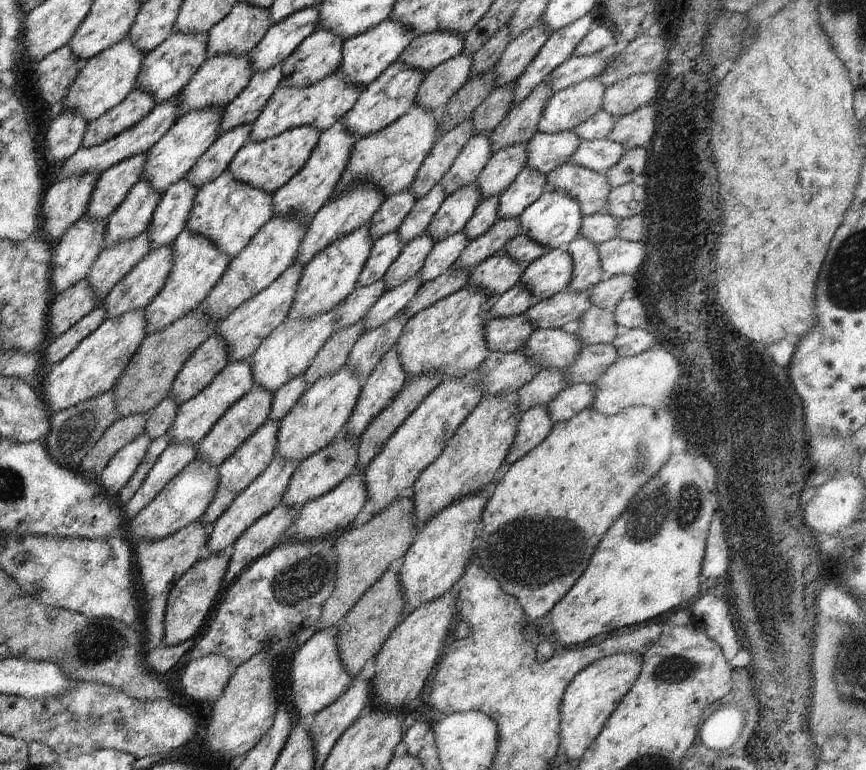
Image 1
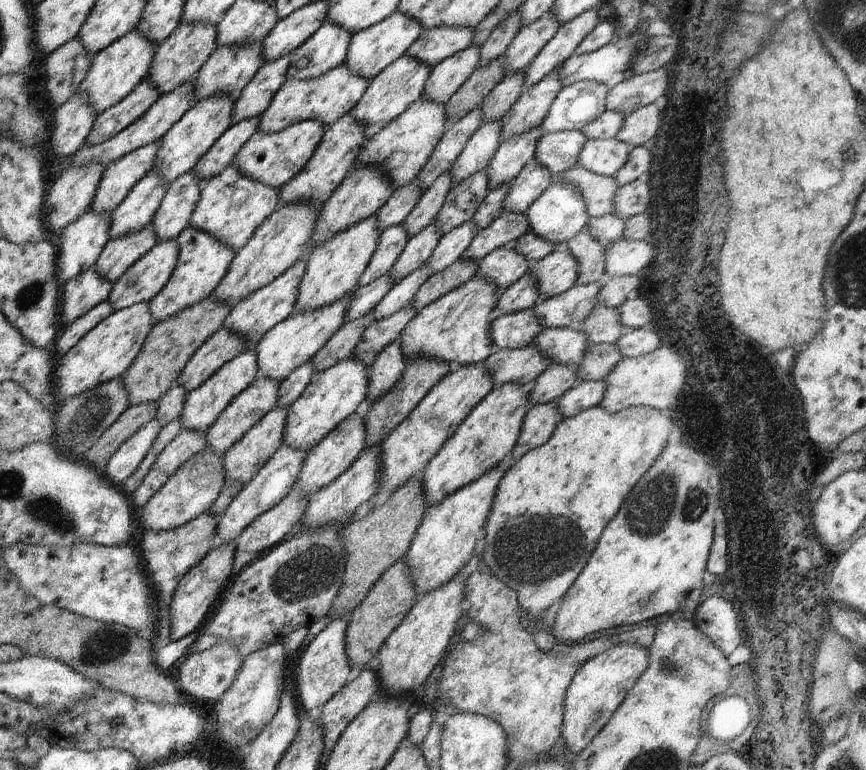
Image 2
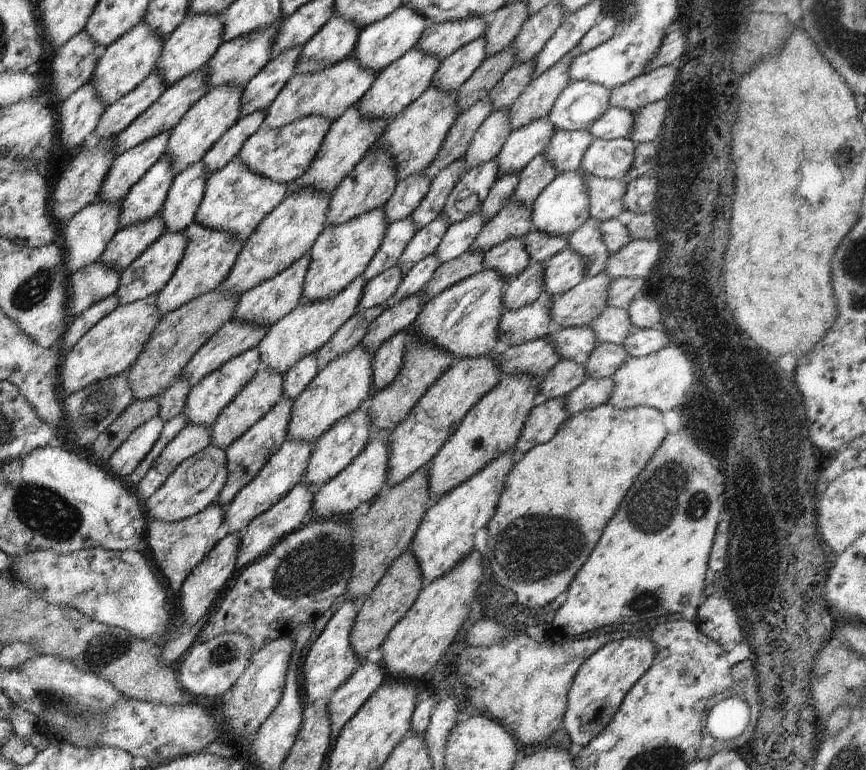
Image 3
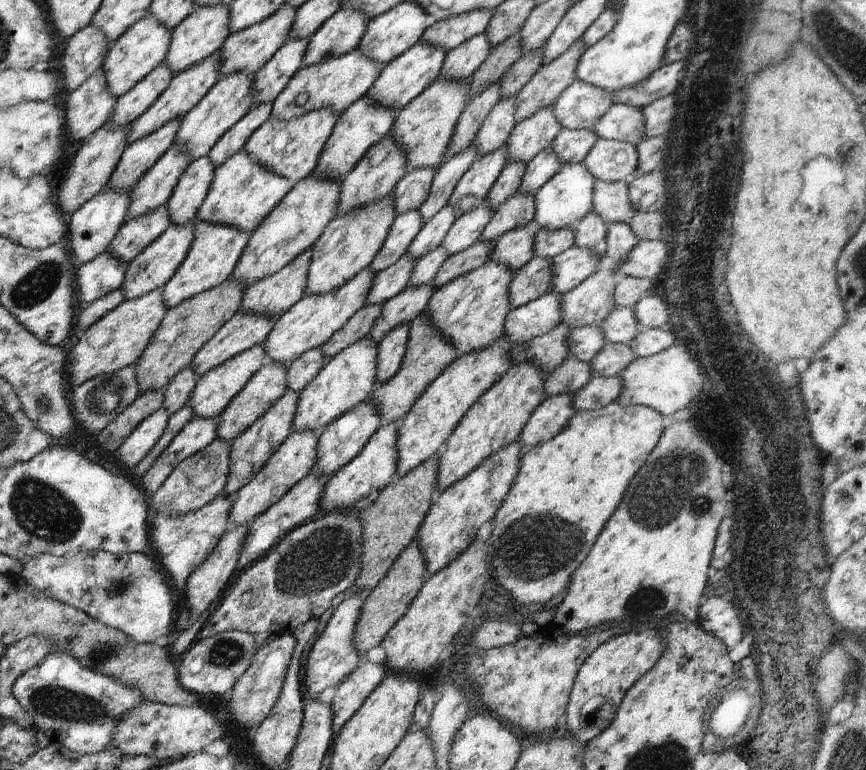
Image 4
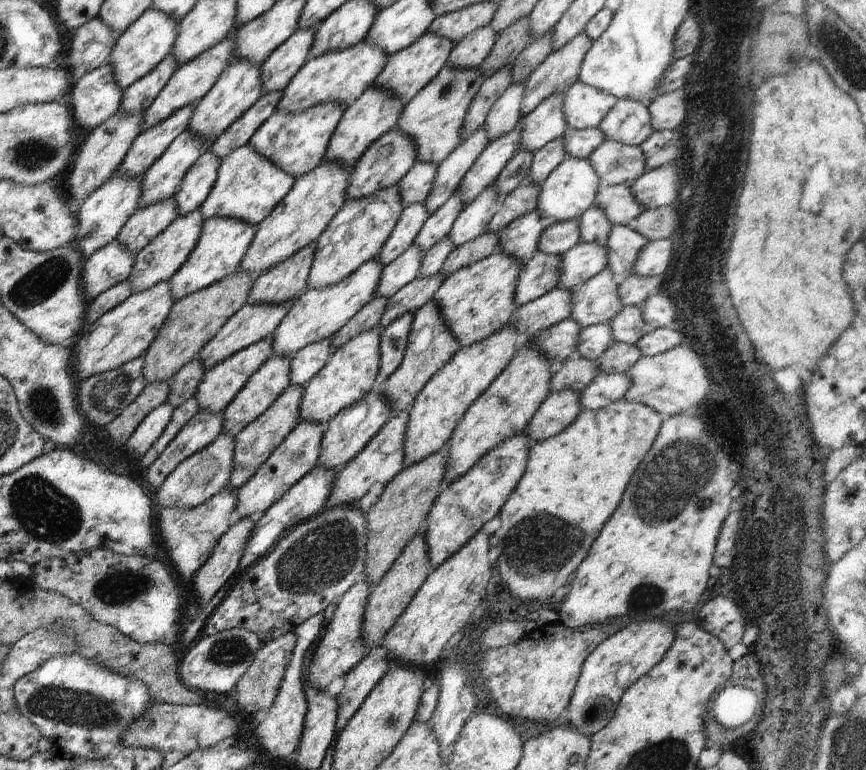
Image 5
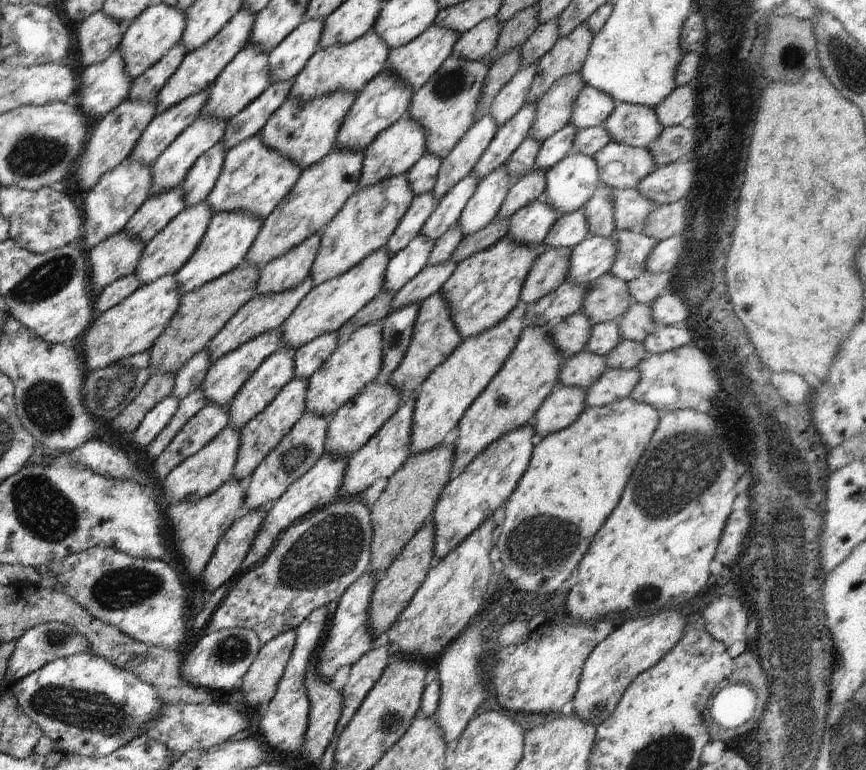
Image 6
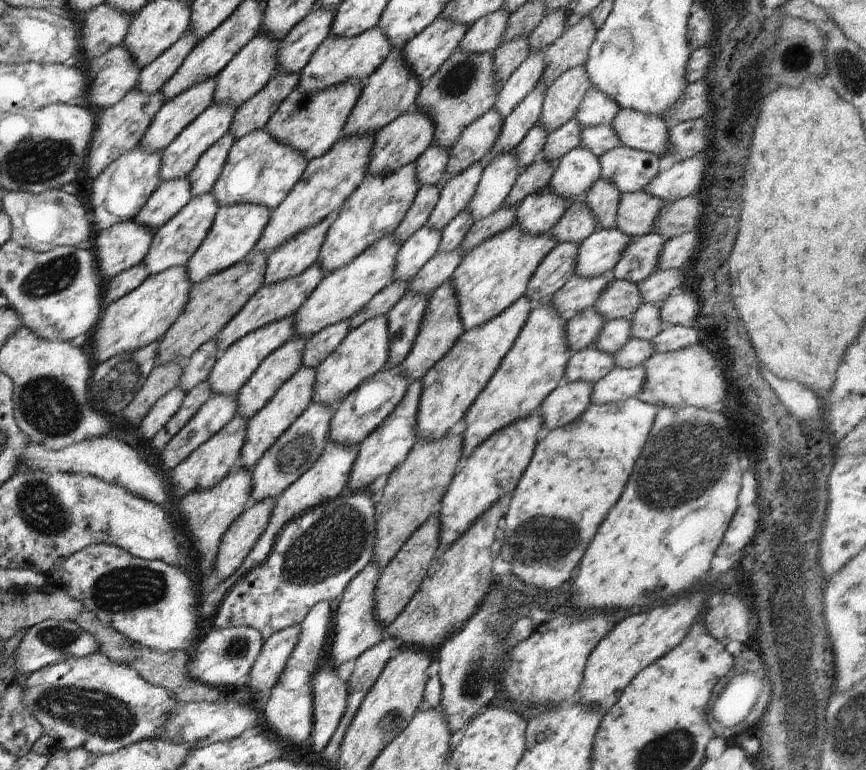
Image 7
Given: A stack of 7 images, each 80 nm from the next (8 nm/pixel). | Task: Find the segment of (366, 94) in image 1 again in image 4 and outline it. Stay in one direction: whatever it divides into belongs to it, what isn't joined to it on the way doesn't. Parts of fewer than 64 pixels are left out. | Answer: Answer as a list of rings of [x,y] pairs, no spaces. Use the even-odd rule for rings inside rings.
[[[422,40],[418,41],[411,49],[404,51],[404,54],[392,59],[381,68],[380,76],[374,81],[367,94],[371,102],[391,108],[394,112],[403,109],[439,78],[446,53],[444,49],[433,47]]]

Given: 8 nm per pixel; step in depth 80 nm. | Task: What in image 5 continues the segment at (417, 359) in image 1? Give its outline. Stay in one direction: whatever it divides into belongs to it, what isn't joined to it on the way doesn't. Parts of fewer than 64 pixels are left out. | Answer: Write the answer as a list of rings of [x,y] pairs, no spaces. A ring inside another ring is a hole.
[[[498,250],[485,259],[457,270],[442,281],[433,301],[437,304],[445,325],[461,347],[482,342],[510,324],[510,317],[518,307],[514,293],[523,264]]]

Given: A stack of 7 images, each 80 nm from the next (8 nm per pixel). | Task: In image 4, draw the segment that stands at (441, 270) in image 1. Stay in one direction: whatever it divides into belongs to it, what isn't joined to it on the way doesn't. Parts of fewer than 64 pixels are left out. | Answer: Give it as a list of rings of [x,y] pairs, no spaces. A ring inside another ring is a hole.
[[[487,198],[473,211],[459,213],[441,244],[446,249],[448,256],[472,246],[480,238],[484,227],[490,222],[491,214],[492,208],[487,204]]]

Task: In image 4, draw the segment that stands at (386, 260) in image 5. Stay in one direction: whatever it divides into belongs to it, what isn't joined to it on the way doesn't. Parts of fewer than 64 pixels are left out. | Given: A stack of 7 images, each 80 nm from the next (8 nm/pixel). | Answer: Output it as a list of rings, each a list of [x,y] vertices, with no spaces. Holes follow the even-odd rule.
[[[410,211],[396,216],[384,244],[375,254],[368,270],[376,274],[398,262],[406,254],[408,246],[422,227],[423,222],[418,211]]]

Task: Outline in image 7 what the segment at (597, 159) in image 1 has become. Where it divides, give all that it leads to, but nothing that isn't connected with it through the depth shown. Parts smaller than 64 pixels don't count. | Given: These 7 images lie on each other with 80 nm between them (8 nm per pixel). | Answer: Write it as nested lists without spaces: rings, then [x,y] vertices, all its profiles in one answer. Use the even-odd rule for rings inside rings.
[[[623,144],[607,150],[598,160],[601,178],[614,183],[621,193],[642,191],[660,170],[660,158],[655,154]]]

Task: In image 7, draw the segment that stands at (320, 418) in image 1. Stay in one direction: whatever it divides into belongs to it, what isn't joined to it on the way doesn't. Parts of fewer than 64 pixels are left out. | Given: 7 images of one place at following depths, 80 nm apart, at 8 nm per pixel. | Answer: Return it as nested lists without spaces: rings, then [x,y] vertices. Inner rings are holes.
[[[382,315],[364,322],[351,330],[340,346],[315,368],[312,402],[334,407],[342,402],[359,384],[370,380],[377,372],[386,368],[389,351],[388,323]]]

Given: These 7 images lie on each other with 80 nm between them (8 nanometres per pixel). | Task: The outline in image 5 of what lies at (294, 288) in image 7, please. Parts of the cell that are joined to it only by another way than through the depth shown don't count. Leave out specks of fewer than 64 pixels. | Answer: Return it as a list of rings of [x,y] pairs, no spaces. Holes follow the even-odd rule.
[[[295,300],[285,302],[282,305],[249,305],[246,303],[240,310],[236,311],[236,314],[233,314],[228,319],[228,322],[224,323],[224,326],[216,333],[216,336],[212,338],[209,344],[203,346],[203,349],[199,352],[198,360],[201,362],[204,370],[207,371],[238,351],[270,336],[282,322]]]

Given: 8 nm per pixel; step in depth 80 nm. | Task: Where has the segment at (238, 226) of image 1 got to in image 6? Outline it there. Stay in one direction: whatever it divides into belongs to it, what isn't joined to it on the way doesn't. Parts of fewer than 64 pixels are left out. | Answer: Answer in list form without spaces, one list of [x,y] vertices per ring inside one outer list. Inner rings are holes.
[[[254,135],[226,151],[220,176],[205,201],[214,214],[238,211],[265,219],[292,190],[301,172],[302,168],[290,158],[270,150]]]

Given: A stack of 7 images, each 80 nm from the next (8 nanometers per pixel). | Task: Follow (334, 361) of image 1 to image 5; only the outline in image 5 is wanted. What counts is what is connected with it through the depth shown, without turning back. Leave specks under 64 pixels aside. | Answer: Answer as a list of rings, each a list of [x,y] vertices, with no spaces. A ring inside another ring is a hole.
[[[374,297],[358,311],[334,336],[331,336],[330,350],[336,352],[360,333],[376,328],[387,307],[386,297]]]

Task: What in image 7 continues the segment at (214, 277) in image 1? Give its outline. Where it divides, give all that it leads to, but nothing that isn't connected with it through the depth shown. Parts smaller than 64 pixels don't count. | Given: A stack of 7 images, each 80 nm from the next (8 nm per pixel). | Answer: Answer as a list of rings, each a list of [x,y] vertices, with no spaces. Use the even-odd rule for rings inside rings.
[[[264,205],[221,206],[210,230],[206,233],[206,238],[201,242],[200,248],[192,254],[184,266],[189,281],[192,284],[199,283],[244,260],[244,257],[255,247],[255,242],[260,238],[271,216],[272,211],[266,209]]]

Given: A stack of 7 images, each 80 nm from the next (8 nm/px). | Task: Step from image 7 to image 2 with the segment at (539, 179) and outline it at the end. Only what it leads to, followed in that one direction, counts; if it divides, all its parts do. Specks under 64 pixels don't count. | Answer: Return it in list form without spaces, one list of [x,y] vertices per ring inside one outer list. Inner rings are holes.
[[[502,210],[501,215],[490,226],[476,232],[470,246],[462,253],[459,260],[478,262],[493,250],[504,245],[512,245],[528,230],[530,228],[524,213]]]

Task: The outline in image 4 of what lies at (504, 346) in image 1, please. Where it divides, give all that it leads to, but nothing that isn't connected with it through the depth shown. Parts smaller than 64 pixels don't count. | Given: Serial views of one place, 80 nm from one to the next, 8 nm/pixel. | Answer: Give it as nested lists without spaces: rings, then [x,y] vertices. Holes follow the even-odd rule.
[[[550,291],[506,315],[503,340],[514,345],[540,337],[560,324],[561,296]]]

